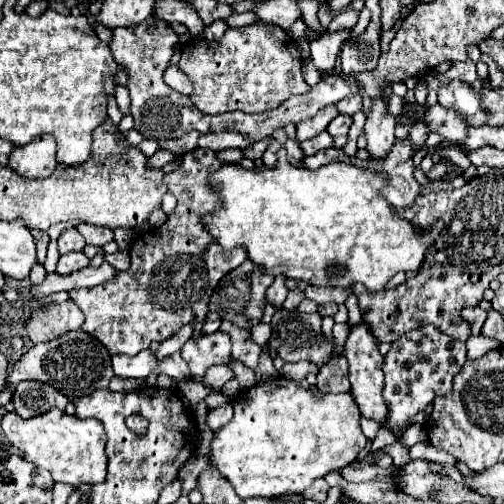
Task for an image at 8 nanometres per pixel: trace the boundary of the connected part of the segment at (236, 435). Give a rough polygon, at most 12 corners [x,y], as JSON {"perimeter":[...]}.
{"perimeter":[[276,377],[210,465],[240,499],[302,493],[368,443],[352,393]]}

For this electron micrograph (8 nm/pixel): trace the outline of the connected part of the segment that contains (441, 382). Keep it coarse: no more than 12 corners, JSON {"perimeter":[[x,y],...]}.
{"perimeter":[[426,325],[384,357],[388,427],[452,389],[466,343]]}

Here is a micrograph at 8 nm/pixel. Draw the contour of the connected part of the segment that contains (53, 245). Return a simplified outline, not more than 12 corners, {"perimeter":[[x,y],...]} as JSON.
{"perimeter":[[50,240],[43,264],[47,273],[55,272],[60,254],[57,241]]}

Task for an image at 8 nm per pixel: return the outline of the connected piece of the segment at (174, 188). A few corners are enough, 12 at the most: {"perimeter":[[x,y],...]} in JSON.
{"perimeter":[[216,153],[164,175],[178,205],[110,283],[73,289],[82,331],[136,355],[204,323],[246,251],[200,223]]}

